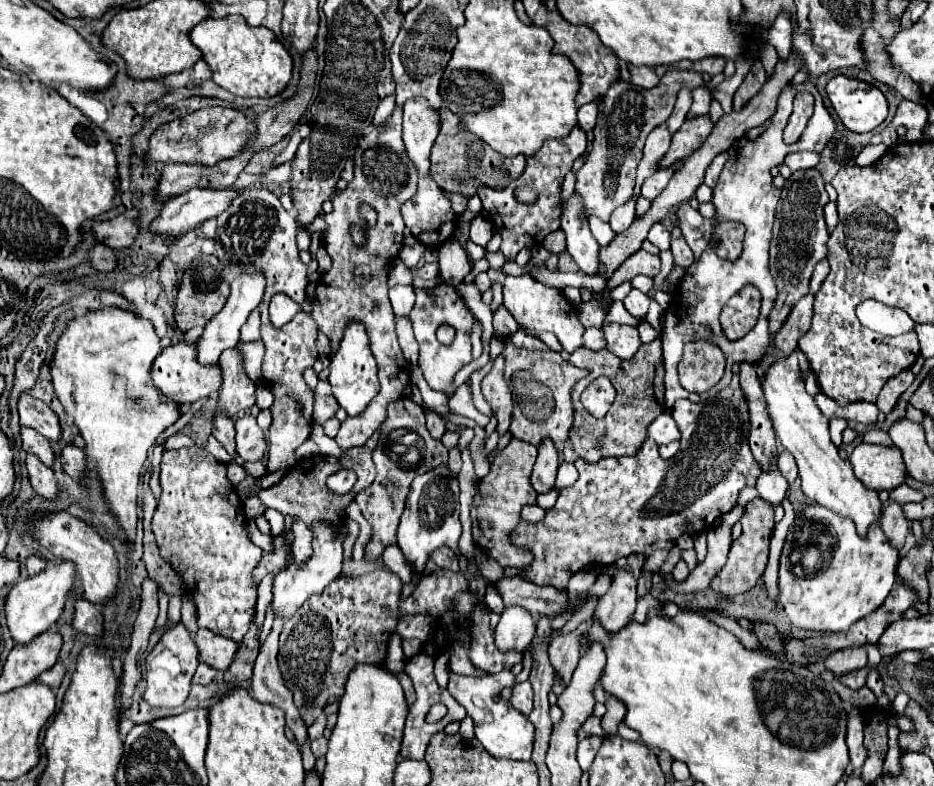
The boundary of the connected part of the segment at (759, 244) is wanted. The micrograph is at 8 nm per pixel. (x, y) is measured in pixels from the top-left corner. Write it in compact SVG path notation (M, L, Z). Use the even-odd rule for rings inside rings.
M800 83L796 87L786 85L778 97L778 109L776 113L764 123L758 125L754 129L750 129L742 139L738 139L730 149L728 149L728 161L720 173L720 179L714 187L714 199L712 203L716 205L716 221L726 221L726 219L736 219L740 223L746 225L746 239L744 239L744 251L736 261L726 261L717 256L712 249L706 249L702 253L702 257L698 261L694 261L688 269L686 275L682 277L682 281L678 283L676 295L672 299L672 307L670 307L670 315L672 319L668 319L664 335L662 335L662 345L664 345L664 369L666 369L666 407L672 407L676 399L684 397L690 401L704 401L710 397L710 391L706 391L704 395L696 395L696 393L688 393L680 381L678 381L678 363L680 357L684 353L684 345L686 341L694 341L694 339L706 339L706 341L714 341L714 345L718 345L726 357L726 373L722 377L722 381L714 387L716 391L724 389L730 383L732 371L730 367L734 363L754 363L758 361L764 353L766 353L766 345L768 345L768 313L776 301L776 285L772 281L770 275L770 265L768 265L768 245L770 245L770 237L772 237L772 223L774 223L774 213L776 213L776 203L780 199L780 191L772 185L772 177L762 177L768 175L772 167L782 165L784 157L788 153L794 151L816 151L820 153L824 149L824 145L828 143L828 139L832 137L836 129L834 119L830 117L830 113L826 111L822 97L816 89L814 83ZM808 91L814 95L814 115L808 121L808 127L804 129L802 137L798 139L798 143L794 145L786 145L782 139L782 131L788 123L788 117L792 113L792 101L794 95ZM742 285L754 285L760 289L762 293L762 307L760 307L760 317L754 325L754 329L750 333L746 333L746 337L738 339L738 341L726 341L722 329L720 329L720 311L722 305L726 305L726 301L738 293L738 289L742 289Z

